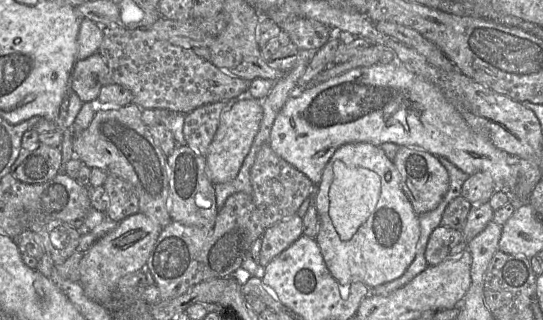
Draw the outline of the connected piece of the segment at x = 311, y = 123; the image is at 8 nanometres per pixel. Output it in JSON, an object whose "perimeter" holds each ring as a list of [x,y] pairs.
{"perimeter":[[[397,60],[356,68],[328,81],[296,89],[278,113],[268,141],[279,157],[306,175],[314,185],[320,183],[323,169],[335,151],[350,143],[370,143],[375,146],[393,143],[400,147],[421,148],[436,157],[445,157],[469,176],[478,172],[490,174],[497,189],[508,192],[510,201],[518,182],[518,160],[475,132],[439,87]]]}

